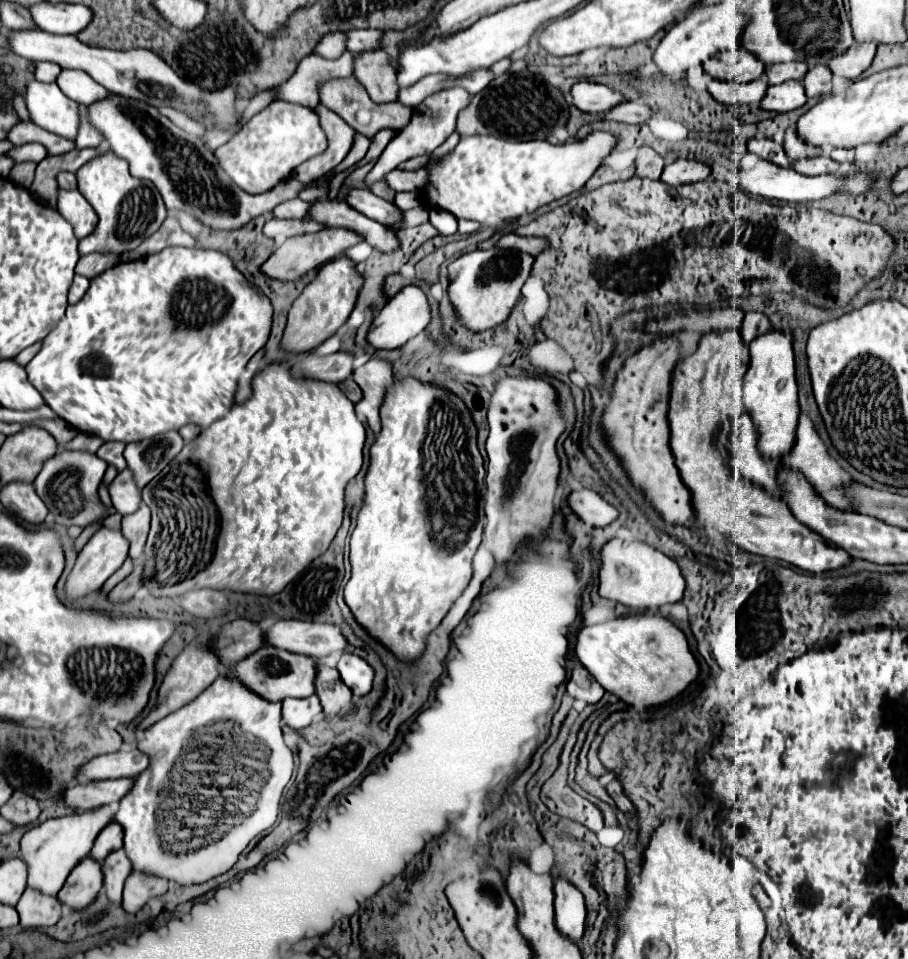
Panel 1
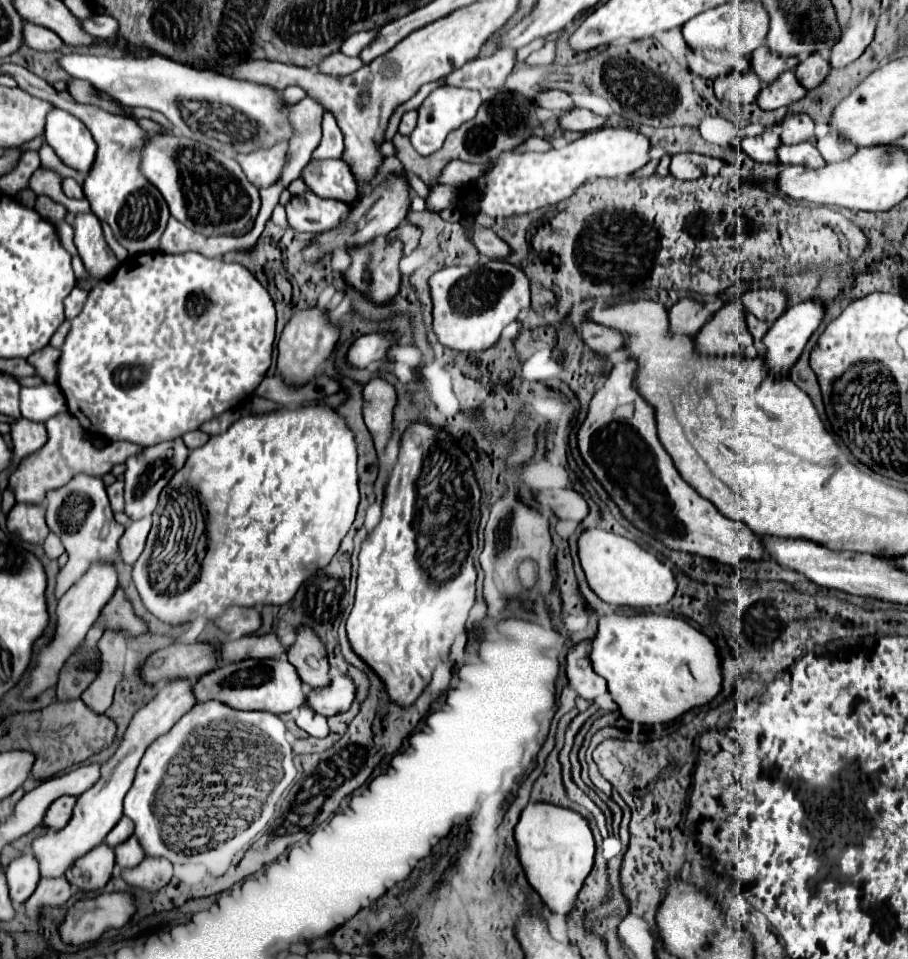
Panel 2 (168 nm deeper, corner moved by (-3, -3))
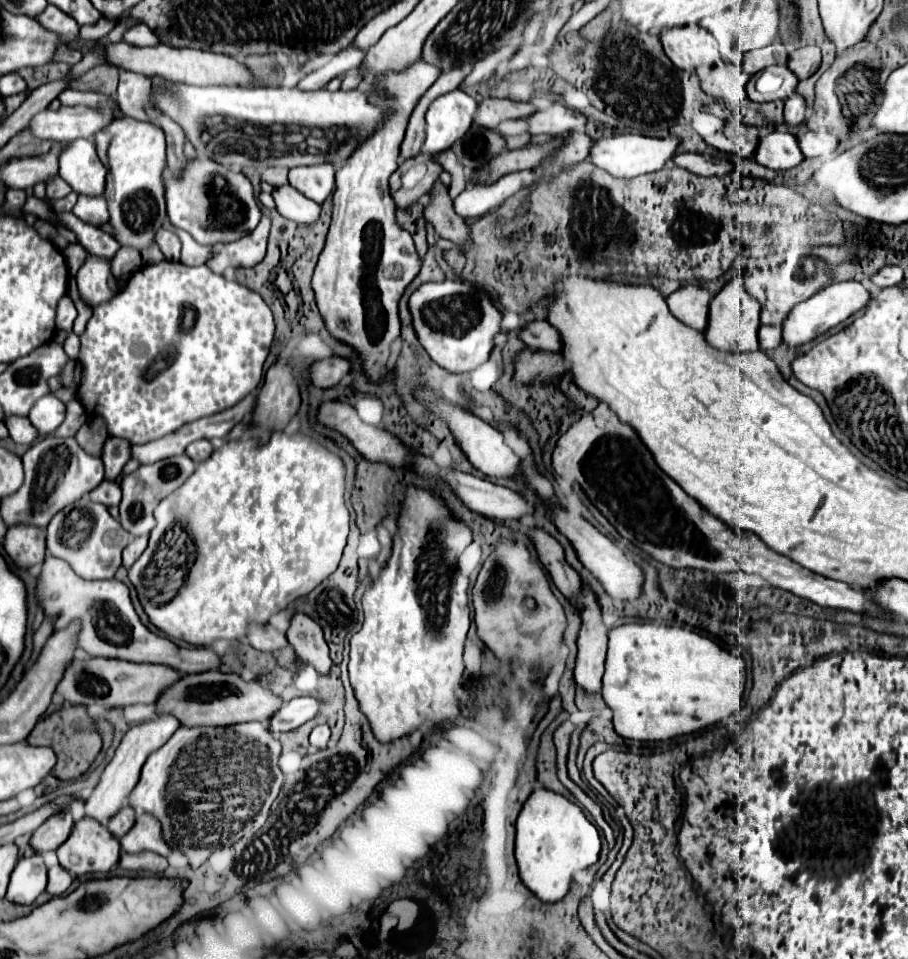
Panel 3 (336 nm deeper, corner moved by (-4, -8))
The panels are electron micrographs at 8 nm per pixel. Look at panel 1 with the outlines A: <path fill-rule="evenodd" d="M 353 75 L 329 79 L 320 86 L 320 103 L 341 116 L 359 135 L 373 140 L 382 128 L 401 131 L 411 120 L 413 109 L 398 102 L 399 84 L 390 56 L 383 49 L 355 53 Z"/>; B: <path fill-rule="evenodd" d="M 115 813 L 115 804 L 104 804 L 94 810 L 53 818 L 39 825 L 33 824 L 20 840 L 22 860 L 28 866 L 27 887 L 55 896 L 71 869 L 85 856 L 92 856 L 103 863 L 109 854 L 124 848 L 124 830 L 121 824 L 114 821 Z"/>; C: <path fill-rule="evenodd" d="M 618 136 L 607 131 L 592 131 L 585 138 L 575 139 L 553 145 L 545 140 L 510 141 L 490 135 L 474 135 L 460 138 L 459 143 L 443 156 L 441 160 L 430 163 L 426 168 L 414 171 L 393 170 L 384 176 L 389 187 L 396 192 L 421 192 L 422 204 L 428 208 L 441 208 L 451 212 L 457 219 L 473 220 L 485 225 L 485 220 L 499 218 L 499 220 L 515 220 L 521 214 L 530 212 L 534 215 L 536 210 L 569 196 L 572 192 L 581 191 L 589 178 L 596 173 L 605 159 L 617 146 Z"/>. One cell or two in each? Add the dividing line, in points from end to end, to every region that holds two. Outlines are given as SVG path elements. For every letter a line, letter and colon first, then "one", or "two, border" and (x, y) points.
A: two, border (353, 74), (376, 103), (397, 101)
B: two, border (113, 821), (96, 836), (90, 849), (90, 855)
C: two, border (427, 167), (427, 182), (421, 192)

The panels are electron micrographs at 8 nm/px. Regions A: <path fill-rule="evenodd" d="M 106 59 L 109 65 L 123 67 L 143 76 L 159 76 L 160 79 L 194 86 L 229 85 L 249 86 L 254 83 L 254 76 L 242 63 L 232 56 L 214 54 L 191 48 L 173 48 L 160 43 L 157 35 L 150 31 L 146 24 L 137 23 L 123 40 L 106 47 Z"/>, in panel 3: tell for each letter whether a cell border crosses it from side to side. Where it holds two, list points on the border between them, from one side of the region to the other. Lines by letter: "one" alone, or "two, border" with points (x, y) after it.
A: two, border (122, 40), (138, 46), (152, 46), (160, 43)

